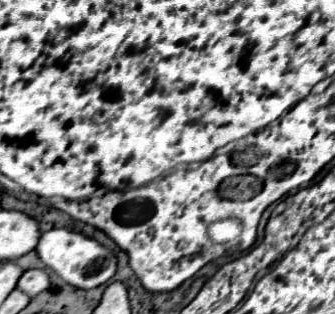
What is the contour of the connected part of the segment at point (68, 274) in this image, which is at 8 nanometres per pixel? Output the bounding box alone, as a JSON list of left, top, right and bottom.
[35,228,117,290]

